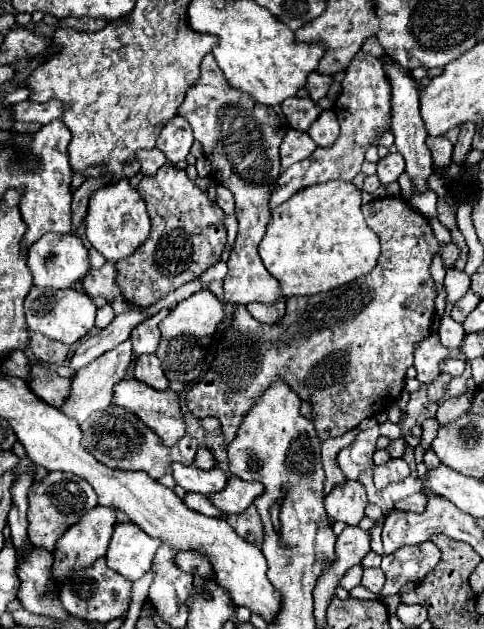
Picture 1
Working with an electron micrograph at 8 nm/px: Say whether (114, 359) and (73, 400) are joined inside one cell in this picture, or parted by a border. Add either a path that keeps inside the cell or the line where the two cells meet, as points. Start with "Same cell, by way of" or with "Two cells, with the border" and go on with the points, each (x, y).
Same cell, by way of (92, 385)

